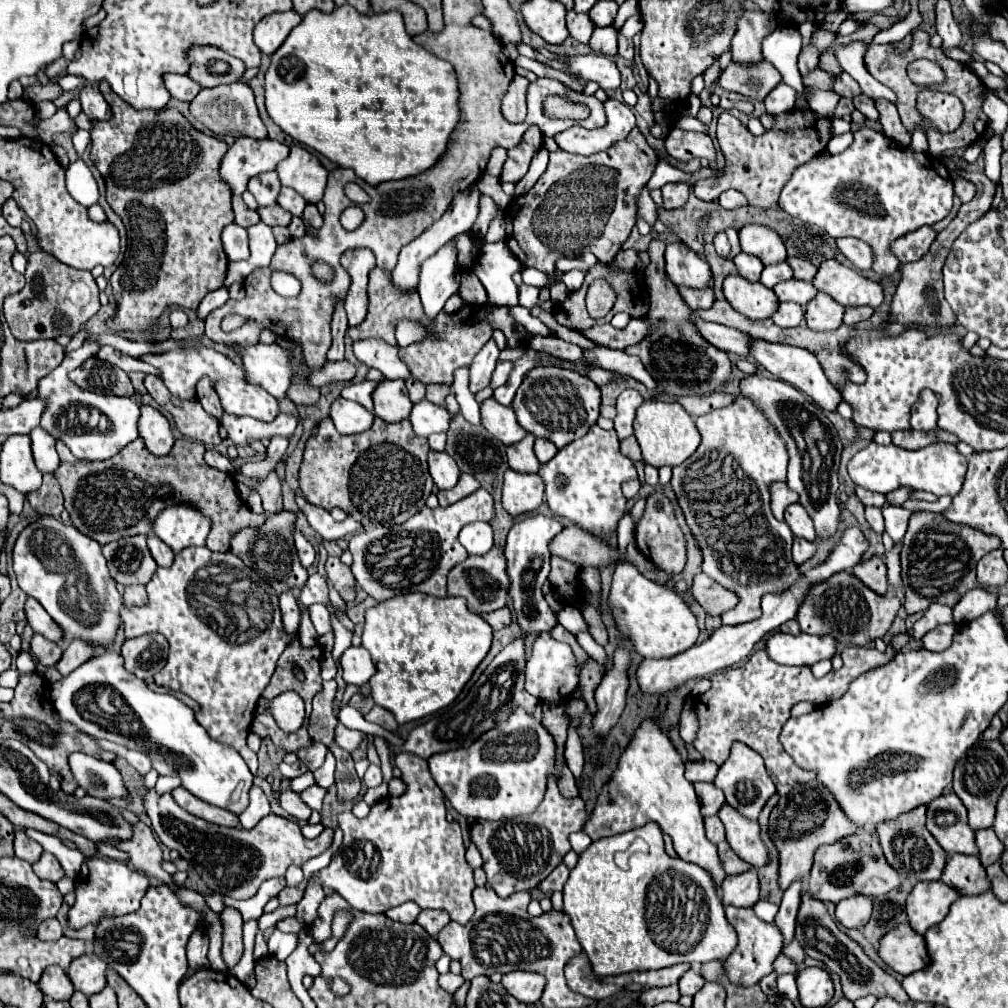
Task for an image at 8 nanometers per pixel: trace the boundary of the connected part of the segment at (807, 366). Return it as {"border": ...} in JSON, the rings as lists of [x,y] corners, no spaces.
{"border":[[[754,339],[752,341],[752,357],[750,359],[756,361],[758,365],[762,365],[764,369],[768,369],[776,379],[786,381],[792,387],[796,387],[798,391],[806,393],[820,409],[836,411],[838,403],[842,401],[840,391],[836,391],[836,387],[828,381],[828,377],[824,375],[822,365],[820,365],[820,361],[808,349],[800,349],[800,347],[792,347],[792,345],[776,345],[776,343]]]}

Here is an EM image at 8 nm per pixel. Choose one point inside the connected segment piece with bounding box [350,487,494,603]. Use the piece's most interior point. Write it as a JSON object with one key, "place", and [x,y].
{"place":[416,556]}

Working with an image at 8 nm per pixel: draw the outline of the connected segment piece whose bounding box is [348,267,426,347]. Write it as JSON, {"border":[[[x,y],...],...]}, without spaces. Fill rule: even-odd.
{"border":[[[374,267],[370,271],[370,285],[368,285],[368,295],[370,295],[370,305],[368,305],[368,315],[366,319],[348,329],[348,335],[358,341],[358,339],[368,339],[368,337],[380,337],[386,343],[398,347],[396,337],[394,337],[394,327],[400,319],[418,319],[422,323],[426,323],[426,315],[422,311],[422,303],[416,291],[398,291],[398,287],[394,287],[394,283],[390,283],[390,271]]]}

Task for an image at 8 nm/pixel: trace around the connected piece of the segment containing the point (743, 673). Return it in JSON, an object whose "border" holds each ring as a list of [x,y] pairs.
{"border":[[[888,645],[886,653],[880,653],[874,647],[846,647],[840,655],[844,659],[844,667],[838,671],[830,671],[822,679],[816,679],[810,667],[786,667],[786,665],[774,663],[766,655],[766,649],[754,651],[752,657],[736,669],[726,669],[726,671],[712,675],[710,691],[706,691],[704,695],[698,695],[694,701],[698,731],[696,731],[696,739],[692,745],[704,759],[716,765],[722,765],[728,759],[732,743],[740,741],[748,745],[750,749],[762,755],[764,765],[772,781],[776,783],[778,795],[786,795],[794,787],[796,781],[814,779],[816,777],[814,771],[806,771],[798,767],[790,759],[790,755],[784,751],[778,739],[784,723],[790,719],[792,707],[800,701],[826,705],[834,699],[840,699],[848,691],[848,685],[858,675],[890,661],[892,647]]]}

